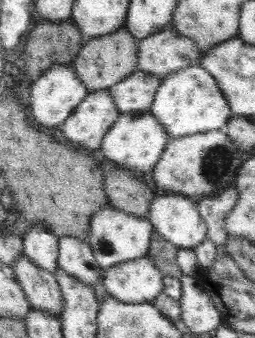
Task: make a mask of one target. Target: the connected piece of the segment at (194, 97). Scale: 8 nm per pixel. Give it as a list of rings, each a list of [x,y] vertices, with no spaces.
[[[201,64],[184,68],[163,78],[150,111],[163,123],[169,136],[173,138],[226,130],[230,118],[235,116],[218,80]]]

